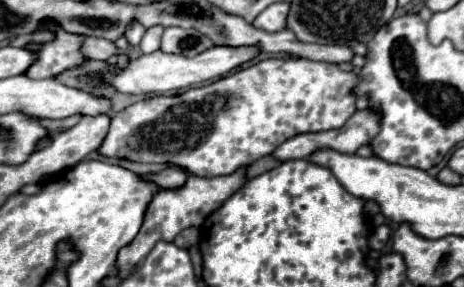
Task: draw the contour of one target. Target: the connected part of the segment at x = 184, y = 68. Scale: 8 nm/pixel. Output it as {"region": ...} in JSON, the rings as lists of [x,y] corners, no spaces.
{"region":[[[215,45],[193,59],[155,51],[151,55],[139,55],[137,59],[131,61],[131,65],[125,71],[111,73],[107,79],[117,91],[123,91],[123,93],[167,93],[173,89],[183,89],[189,85],[197,85],[197,83],[227,75],[229,71],[237,69],[241,63],[251,61],[257,55],[259,55],[259,49],[227,49],[225,45]]]}

